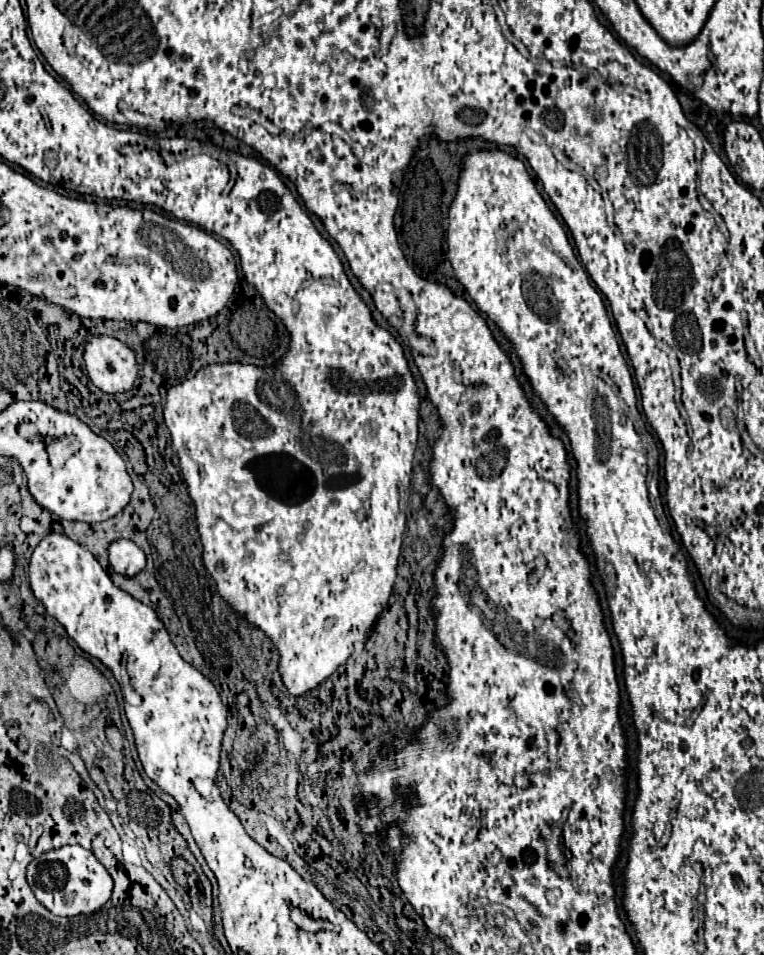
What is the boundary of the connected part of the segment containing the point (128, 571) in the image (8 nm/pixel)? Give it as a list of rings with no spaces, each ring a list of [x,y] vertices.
[[[115,540],[109,546],[109,564],[123,576],[135,576],[145,568],[145,554],[133,540]]]

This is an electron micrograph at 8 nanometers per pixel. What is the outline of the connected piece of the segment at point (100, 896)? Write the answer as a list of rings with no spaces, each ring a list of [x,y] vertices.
[[[61,846],[57,850],[49,850],[35,858],[27,866],[27,882],[35,894],[35,898],[55,916],[77,916],[83,912],[99,910],[109,898],[113,890],[113,878],[105,870],[105,866],[81,846]]]

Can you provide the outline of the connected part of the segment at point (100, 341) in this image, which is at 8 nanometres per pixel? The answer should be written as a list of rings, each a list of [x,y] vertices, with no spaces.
[[[89,336],[83,350],[83,360],[91,382],[107,394],[131,390],[139,374],[135,352],[111,336]]]

